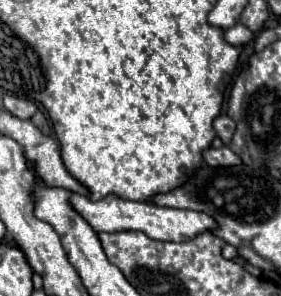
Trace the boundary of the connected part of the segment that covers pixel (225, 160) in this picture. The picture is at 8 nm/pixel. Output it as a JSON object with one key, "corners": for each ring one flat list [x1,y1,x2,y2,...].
{"corners":[[226,145,220,149,208,147,206,151,202,151,202,159,212,167,232,167,240,163,240,157,234,151,230,151]]}

